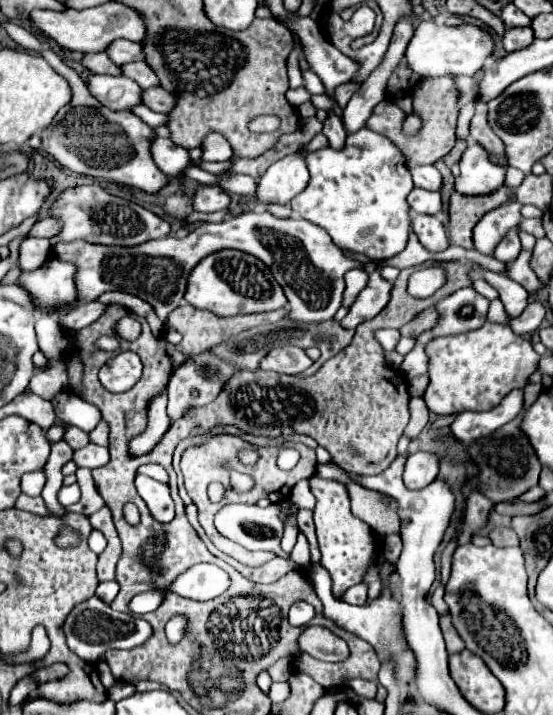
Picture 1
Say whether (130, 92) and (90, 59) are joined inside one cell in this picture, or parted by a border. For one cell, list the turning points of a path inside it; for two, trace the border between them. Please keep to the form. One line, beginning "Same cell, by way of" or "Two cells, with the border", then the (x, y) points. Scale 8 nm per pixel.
Two cells, with the border (91, 73), (100, 75), (108, 74), (111, 76), (122, 75)

